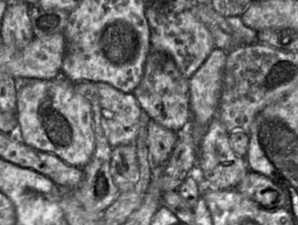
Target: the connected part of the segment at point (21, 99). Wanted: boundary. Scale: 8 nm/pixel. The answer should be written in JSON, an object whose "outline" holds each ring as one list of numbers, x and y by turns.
{"outline":[[63,75,54,79,23,81,17,90,17,117,21,128,21,139,29,146,49,152,67,164,83,168,90,160,95,148,95,136,90,102,76,92,71,81]]}

